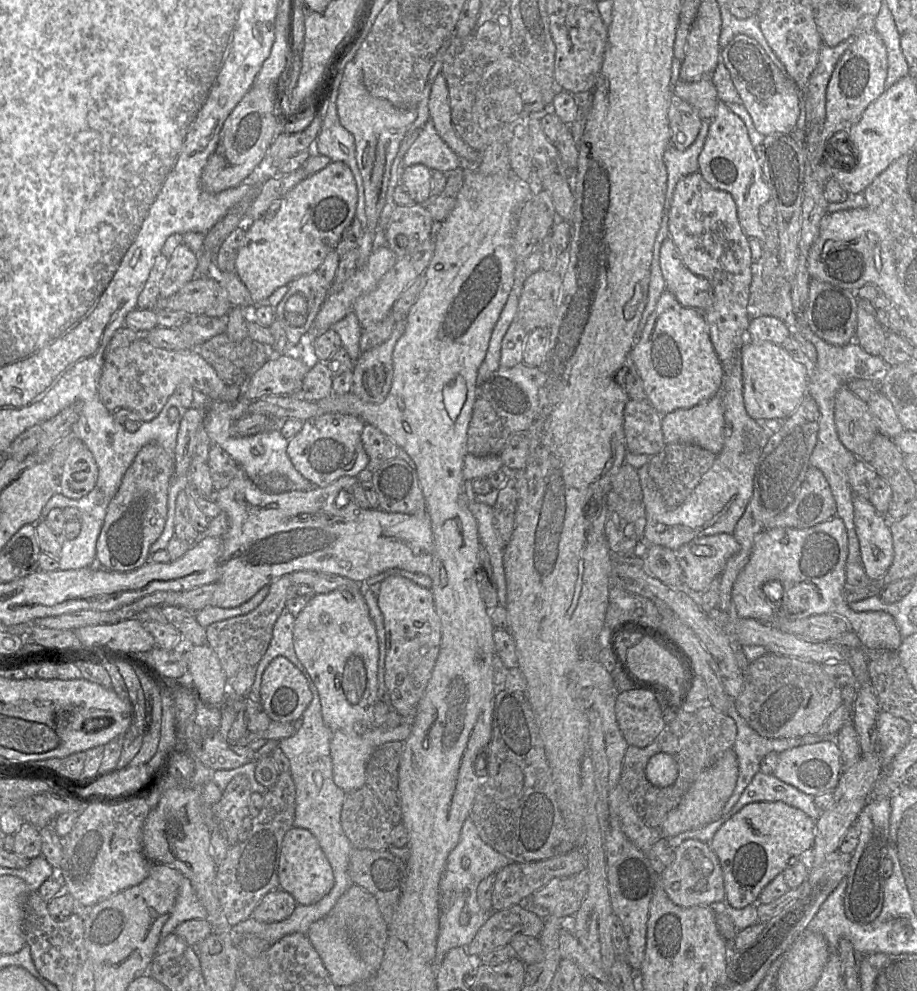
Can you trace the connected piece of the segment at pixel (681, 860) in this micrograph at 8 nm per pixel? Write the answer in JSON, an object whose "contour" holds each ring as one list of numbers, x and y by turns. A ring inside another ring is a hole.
{"contour":[[689,839,674,848,674,858,658,876,669,899,684,908,694,906,717,907,726,901,723,871,720,861,709,843]]}

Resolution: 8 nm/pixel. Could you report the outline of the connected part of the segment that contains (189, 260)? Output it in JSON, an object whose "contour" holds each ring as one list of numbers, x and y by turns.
{"contour":[[181,243,169,258,166,270,160,280,160,297,171,297,185,284,194,279,197,265,197,254,184,243]]}

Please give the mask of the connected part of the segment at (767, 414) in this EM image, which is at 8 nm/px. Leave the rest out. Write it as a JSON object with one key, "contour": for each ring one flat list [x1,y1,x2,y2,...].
{"contour":[[746,341,740,349,743,401,748,415,755,421,786,419,807,394,810,367,804,361,795,361,781,346,769,341]]}

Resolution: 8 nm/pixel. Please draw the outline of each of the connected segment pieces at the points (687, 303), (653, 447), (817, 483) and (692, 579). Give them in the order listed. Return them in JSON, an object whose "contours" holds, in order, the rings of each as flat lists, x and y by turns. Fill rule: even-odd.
{"contours":[[[668,236,660,247,660,268,666,288,685,307,705,312,713,301,710,282,692,273,682,261,674,241]],[[629,399,624,408,627,450,634,454,658,454,666,444,663,440,661,417,647,399]],[[809,466,794,499,784,510,765,524,765,530,783,527,806,529,824,522,835,515,836,504,827,480,819,469]],[[726,533,697,537,680,546,674,552,683,571,685,589,695,596,705,592,711,582,720,576,727,560,738,550,739,544,733,535]]]}

